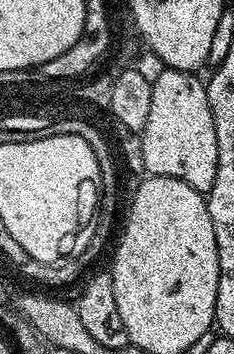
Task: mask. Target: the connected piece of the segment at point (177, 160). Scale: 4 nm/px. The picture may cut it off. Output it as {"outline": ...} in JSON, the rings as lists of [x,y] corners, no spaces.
{"outline":[[[166,68],[153,81],[151,91],[151,111],[147,114],[147,127],[140,134],[143,147],[143,163],[146,174],[154,177],[170,177],[195,187],[202,195],[208,195],[215,183],[217,170],[217,140],[215,139],[215,119],[211,115],[211,103],[205,90],[206,82],[200,81],[193,73]]]}

